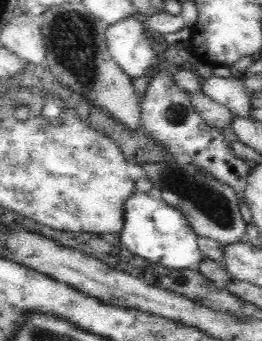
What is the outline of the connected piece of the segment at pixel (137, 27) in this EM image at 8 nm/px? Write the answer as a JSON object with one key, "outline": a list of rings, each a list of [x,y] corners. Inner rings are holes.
{"outline":[[[133,16],[107,28],[107,48],[127,78],[151,76],[159,72],[159,58],[149,42],[151,34],[143,22]]]}

